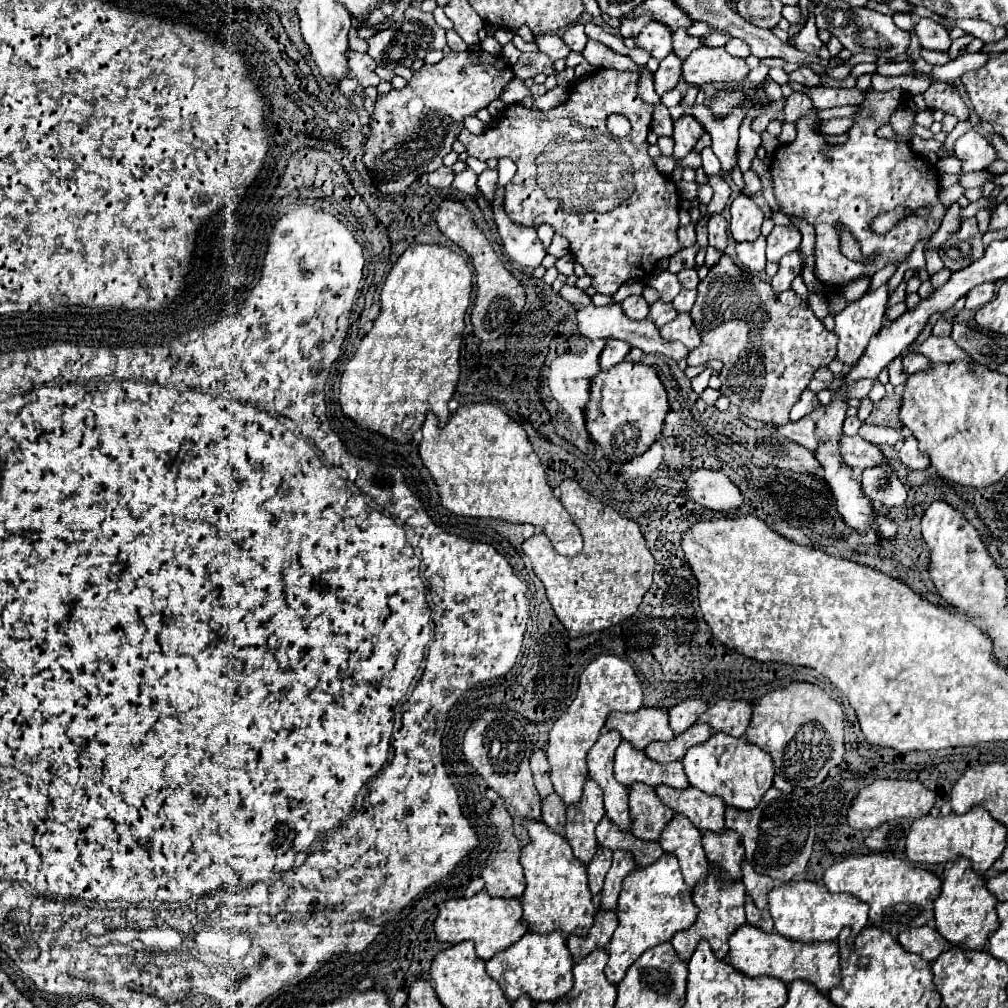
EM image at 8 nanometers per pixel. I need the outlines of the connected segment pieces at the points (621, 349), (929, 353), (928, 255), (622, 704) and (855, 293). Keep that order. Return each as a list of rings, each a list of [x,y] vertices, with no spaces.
[[[608,340],[606,342],[606,348],[604,348],[602,356],[600,356],[600,368],[602,370],[608,370],[614,364],[622,362],[626,358],[626,354],[630,352],[630,348],[632,346],[628,342],[624,342],[624,340]]]
[[[930,336],[926,342],[912,344],[908,350],[916,352],[916,354],[922,354],[930,362],[936,362],[936,364],[938,362],[952,362],[952,360],[970,360],[968,354],[964,354],[964,350],[960,350],[950,336],[948,338]]]
[[[935,248],[925,250],[926,269],[929,275],[934,275],[944,268],[944,264]]]
[[[598,656],[592,660],[580,676],[580,686],[574,702],[554,722],[548,740],[548,762],[552,766],[550,780],[556,794],[566,802],[574,804],[582,798],[582,788],[588,778],[586,754],[596,744],[600,730],[610,712],[636,712],[642,708],[642,688],[634,674],[634,668],[618,656]]]
[[[870,276],[852,280],[852,282],[844,284],[844,288],[842,288],[842,296],[844,296],[848,302],[854,302],[854,300],[862,298],[862,292],[866,292],[868,286],[870,286]]]

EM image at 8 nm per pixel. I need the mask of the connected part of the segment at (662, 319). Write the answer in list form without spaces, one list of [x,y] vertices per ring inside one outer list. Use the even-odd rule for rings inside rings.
[[[662,300],[654,302],[650,306],[650,312],[648,312],[648,320],[652,320],[658,328],[664,326],[664,324],[668,324],[668,322],[672,322],[676,316],[678,316],[678,312],[674,310],[674,306],[672,304],[666,304]]]

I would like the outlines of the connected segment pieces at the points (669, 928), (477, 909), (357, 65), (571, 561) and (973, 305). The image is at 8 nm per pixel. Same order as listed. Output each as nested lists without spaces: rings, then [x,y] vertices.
[[[664,854],[652,866],[638,868],[622,882],[622,890],[618,896],[618,928],[608,944],[608,964],[604,974],[608,982],[618,984],[630,964],[642,956],[648,948],[654,948],[662,942],[672,940],[676,932],[688,930],[696,922],[696,906],[692,902],[692,890],[684,884],[682,872],[676,856]]]
[[[484,890],[474,894],[472,898],[456,898],[440,904],[438,918],[434,922],[434,934],[440,942],[458,944],[464,940],[472,940],[476,944],[476,956],[480,960],[490,960],[494,954],[516,944],[528,928],[524,926],[522,906],[518,898],[492,898]]]
[[[348,50],[346,58],[348,58],[348,72],[350,72],[352,78],[358,80],[360,88],[368,88],[368,86],[378,86],[380,84],[380,78],[374,72],[376,62],[372,62],[372,58],[368,54]]]
[[[564,480],[560,484],[560,502],[572,516],[574,524],[582,530],[582,554],[576,558],[560,556],[544,534],[526,540],[522,550],[530,558],[536,576],[542,580],[556,618],[564,624],[570,638],[580,638],[634,616],[642,596],[652,586],[654,556],[636,522],[606,508],[582,490],[576,480]]]
[[[986,282],[986,284],[980,284],[976,288],[972,288],[966,296],[966,308],[968,310],[978,310],[982,308],[986,302],[990,302],[994,298],[994,284]]]

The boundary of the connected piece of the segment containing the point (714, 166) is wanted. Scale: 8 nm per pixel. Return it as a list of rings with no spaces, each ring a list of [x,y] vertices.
[[[710,146],[702,150],[702,168],[704,168],[706,176],[720,174],[720,160],[714,156],[714,152],[712,152]]]

